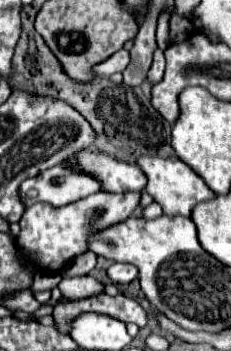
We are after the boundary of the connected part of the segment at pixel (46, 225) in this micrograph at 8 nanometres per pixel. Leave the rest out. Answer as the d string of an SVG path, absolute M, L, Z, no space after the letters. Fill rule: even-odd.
M97 192L83 200L77 200L67 206L51 206L45 202L37 202L25 210L19 220L21 232L17 236L17 246L31 256L33 266L41 272L61 272L75 256L87 252L91 236L97 232L127 220L131 212L139 204L139 192L127 194L111 194L111 192Z

